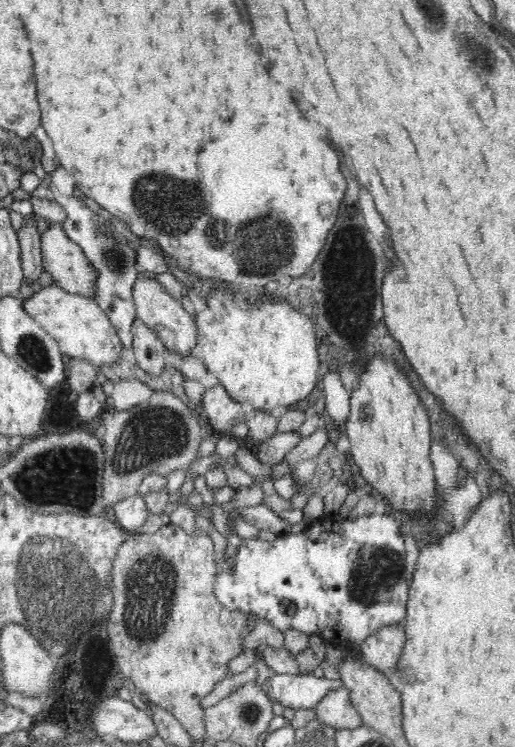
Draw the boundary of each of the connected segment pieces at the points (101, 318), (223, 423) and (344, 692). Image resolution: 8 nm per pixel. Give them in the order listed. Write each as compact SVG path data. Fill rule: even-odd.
M53 283L23 300L24 311L36 319L36 323L59 345L60 351L70 358L80 358L97 368L119 361L123 345L109 316L90 297L65 292Z
M220 384L205 390L201 406L200 417L207 419L217 434L228 434L230 429L234 428L238 422L244 421L243 405L236 403L236 401L228 395L228 391L224 390L224 387Z
M345 687L331 692L314 706L316 723L326 724L335 731L356 729L363 726L362 718L350 701L350 692Z

